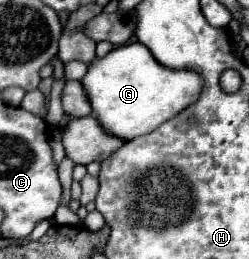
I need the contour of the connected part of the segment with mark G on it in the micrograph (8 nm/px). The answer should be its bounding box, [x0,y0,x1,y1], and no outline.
[82,43,204,141]

